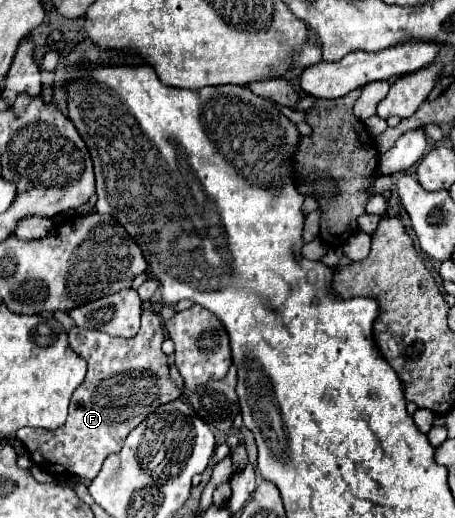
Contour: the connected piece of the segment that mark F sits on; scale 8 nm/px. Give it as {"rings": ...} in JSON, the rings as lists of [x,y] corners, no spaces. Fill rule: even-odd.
{"rings":[[[144,311],[142,327],[136,337],[120,339],[92,329],[70,329],[70,347],[86,359],[88,373],[84,383],[74,391],[68,421],[56,431],[22,427],[16,437],[26,445],[30,459],[46,473],[68,473],[92,481],[110,453],[122,449],[122,441],[138,427],[148,413],[166,401],[180,397],[168,375],[168,359],[162,353],[162,321],[154,311]]]}

